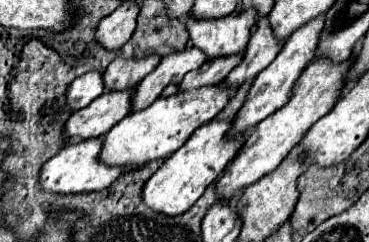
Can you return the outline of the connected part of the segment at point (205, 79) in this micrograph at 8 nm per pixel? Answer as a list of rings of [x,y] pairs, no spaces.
[[[242,55],[218,57],[218,59],[212,59],[212,61],[206,61],[200,69],[188,73],[178,83],[178,91],[192,91],[192,89],[200,89],[200,87],[206,87],[206,85],[218,85],[240,61],[242,61]]]

